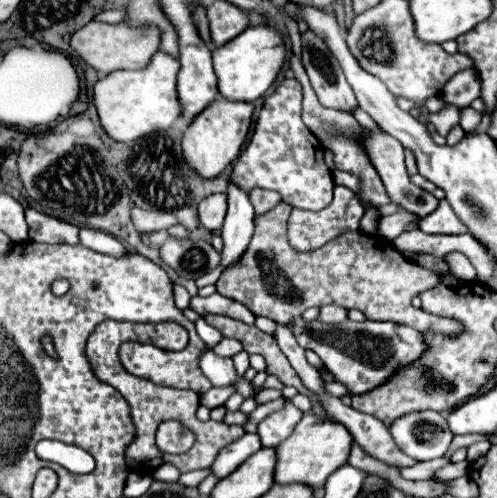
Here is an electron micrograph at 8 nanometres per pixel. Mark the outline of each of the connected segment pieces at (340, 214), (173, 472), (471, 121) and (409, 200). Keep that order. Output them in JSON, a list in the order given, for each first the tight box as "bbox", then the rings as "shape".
[{"bbox":[289,187,366,251],"shape":[[[335,187],[335,197],[333,197],[331,205],[325,211],[301,211],[301,209],[291,211],[289,217],[289,243],[298,251],[316,250],[331,239],[335,239],[337,235],[345,233],[345,231],[359,229],[359,221],[361,221],[365,210],[366,208],[357,201],[357,197],[353,197],[353,193],[349,193],[349,189]]]},{"bbox":[153,463,179,481],"shape":[[[163,463],[161,467],[157,467],[153,471],[153,479],[159,479],[159,481],[177,481],[179,479],[179,469],[171,463]]]},{"bbox":[459,107,481,127],"shape":[[[465,107],[465,109],[461,109],[461,117],[459,119],[461,119],[459,121],[461,127],[477,127],[479,121],[481,121],[481,113],[471,109],[471,107]]]},{"bbox":[369,131,439,217],"shape":[[[385,131],[383,133],[373,133],[373,137],[369,137],[369,157],[373,157],[373,165],[377,165],[377,171],[383,179],[383,185],[391,197],[393,203],[401,205],[403,209],[407,209],[409,213],[417,215],[417,217],[427,217],[429,213],[433,213],[439,205],[439,199],[435,199],[431,193],[419,189],[417,185],[411,183],[407,169],[405,169],[405,155],[403,155],[403,145],[395,139],[389,137]]]}]

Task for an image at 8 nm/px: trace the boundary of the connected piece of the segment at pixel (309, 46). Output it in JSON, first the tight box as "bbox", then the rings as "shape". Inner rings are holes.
{"bbox":[301,31,359,113],"shape":[[[309,31],[301,37],[301,41],[303,41],[303,67],[319,97],[319,103],[327,109],[353,113],[359,107],[359,103],[355,99],[351,85],[345,81],[341,67],[337,65],[337,59],[333,57],[331,61],[331,53],[325,41],[321,41],[321,37]]]}

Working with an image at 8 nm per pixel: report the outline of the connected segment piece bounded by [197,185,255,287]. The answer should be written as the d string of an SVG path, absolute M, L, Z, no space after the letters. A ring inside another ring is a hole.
M229 185L227 203L229 203L229 209L227 209L227 217L221 229L221 237L223 237L221 261L215 269L211 269L209 273L197 279L197 287L215 283L227 267L235 265L241 259L241 255L247 251L247 245L253 237L255 211L249 201L249 195L241 193L241 189L237 189L235 185Z

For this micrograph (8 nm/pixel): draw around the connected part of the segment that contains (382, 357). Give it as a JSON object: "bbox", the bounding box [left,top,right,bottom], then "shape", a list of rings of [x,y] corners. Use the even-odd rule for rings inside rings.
{"bbox":[289,317,425,395],"shape":[[[295,317],[289,323],[289,329],[295,337],[295,341],[303,349],[315,351],[321,361],[325,363],[325,369],[329,369],[335,379],[351,389],[351,395],[367,393],[373,391],[375,387],[387,383],[389,377],[397,373],[397,369],[409,367],[413,361],[417,361],[425,353],[425,339],[421,333],[415,329],[387,329],[387,323],[375,323],[375,321],[363,321],[363,323],[351,323],[351,329],[333,329],[333,325],[323,325],[323,323],[305,323],[303,317]]]}

